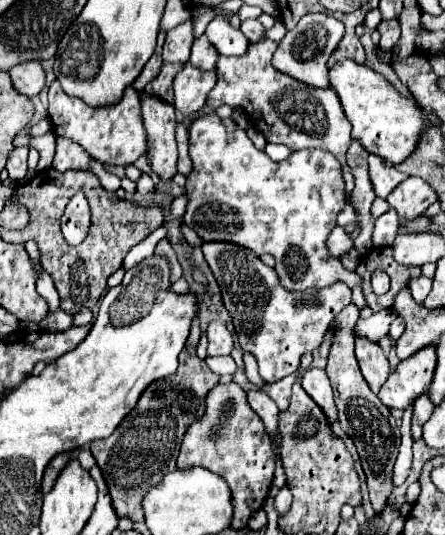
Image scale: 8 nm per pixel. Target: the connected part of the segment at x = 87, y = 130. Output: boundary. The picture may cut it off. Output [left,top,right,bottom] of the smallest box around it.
[48,80,146,166]

